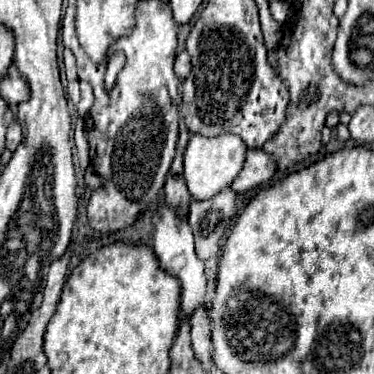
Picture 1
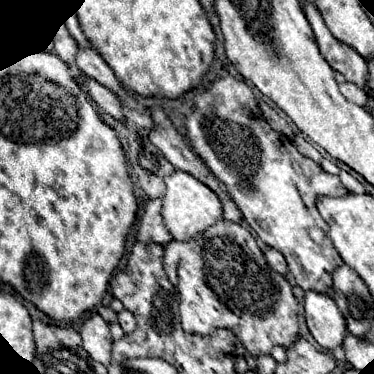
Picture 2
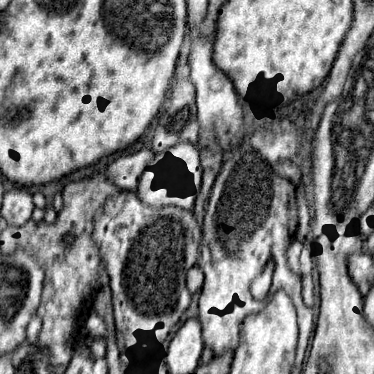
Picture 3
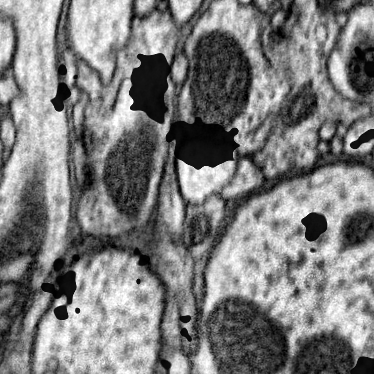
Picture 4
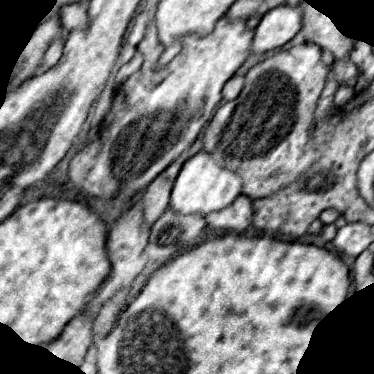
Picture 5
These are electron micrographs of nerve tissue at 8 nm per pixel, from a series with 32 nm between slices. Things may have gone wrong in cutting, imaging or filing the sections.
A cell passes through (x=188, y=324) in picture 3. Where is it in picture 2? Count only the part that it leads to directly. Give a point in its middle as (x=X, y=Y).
(x=324, y=321)

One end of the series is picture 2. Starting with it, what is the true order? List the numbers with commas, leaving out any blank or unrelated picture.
2, 4, 5, 1, 3

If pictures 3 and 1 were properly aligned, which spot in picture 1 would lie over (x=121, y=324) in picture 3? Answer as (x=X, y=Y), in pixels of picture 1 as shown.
(x=252, y=15)

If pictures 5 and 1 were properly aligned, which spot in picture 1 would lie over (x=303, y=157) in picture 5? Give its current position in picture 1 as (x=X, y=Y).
(x=279, y=83)

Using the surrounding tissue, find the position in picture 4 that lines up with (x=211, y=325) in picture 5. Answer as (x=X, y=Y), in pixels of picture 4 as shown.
(x=282, y=286)

